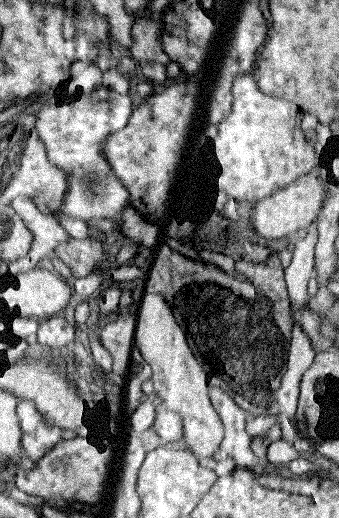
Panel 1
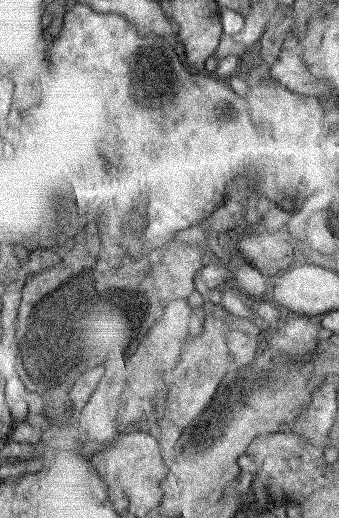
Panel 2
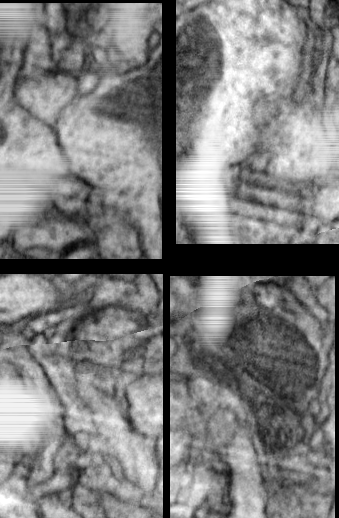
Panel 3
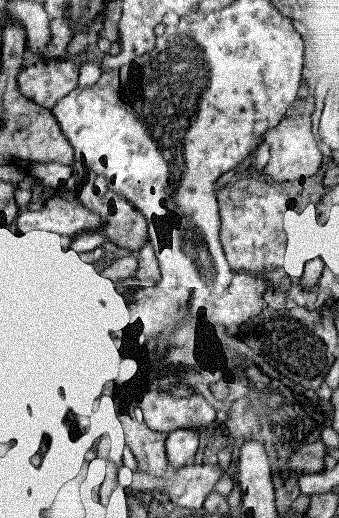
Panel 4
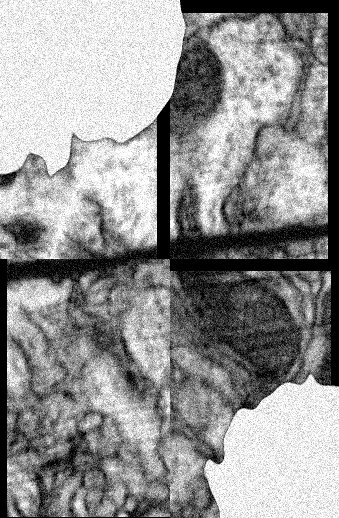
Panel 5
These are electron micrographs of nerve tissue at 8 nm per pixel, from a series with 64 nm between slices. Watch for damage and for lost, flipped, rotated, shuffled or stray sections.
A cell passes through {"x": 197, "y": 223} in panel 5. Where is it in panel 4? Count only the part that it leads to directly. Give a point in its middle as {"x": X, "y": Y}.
{"x": 163, "y": 130}

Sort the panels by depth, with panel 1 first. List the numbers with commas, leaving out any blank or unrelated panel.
1, 2, 5, 3, 4

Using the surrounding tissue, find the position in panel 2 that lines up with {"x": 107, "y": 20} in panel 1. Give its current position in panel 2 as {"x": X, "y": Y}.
{"x": 265, "y": 16}

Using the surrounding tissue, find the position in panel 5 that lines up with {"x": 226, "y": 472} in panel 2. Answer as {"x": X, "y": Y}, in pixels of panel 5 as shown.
{"x": 113, "y": 429}

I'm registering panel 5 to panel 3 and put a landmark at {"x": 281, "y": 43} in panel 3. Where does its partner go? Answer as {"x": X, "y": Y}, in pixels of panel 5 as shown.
{"x": 284, "y": 77}

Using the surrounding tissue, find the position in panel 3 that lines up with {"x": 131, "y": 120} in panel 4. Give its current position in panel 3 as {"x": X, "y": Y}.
{"x": 127, "y": 131}

